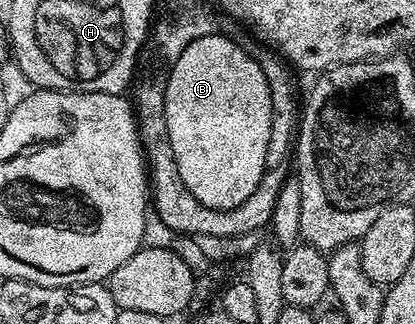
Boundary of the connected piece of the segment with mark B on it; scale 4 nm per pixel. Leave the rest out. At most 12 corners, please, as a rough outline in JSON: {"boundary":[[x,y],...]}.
{"boundary":[[238,41],[170,63],[162,121],[181,181],[237,208],[267,170],[271,93]]}

